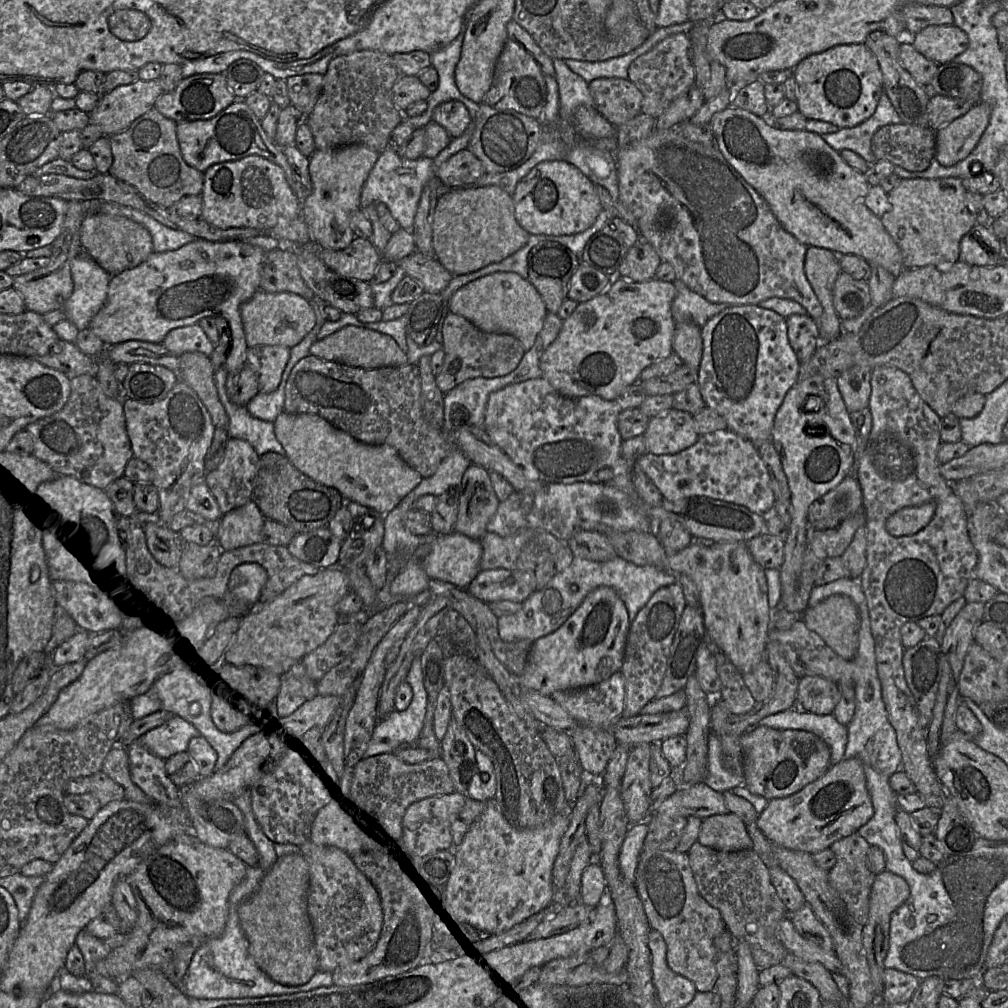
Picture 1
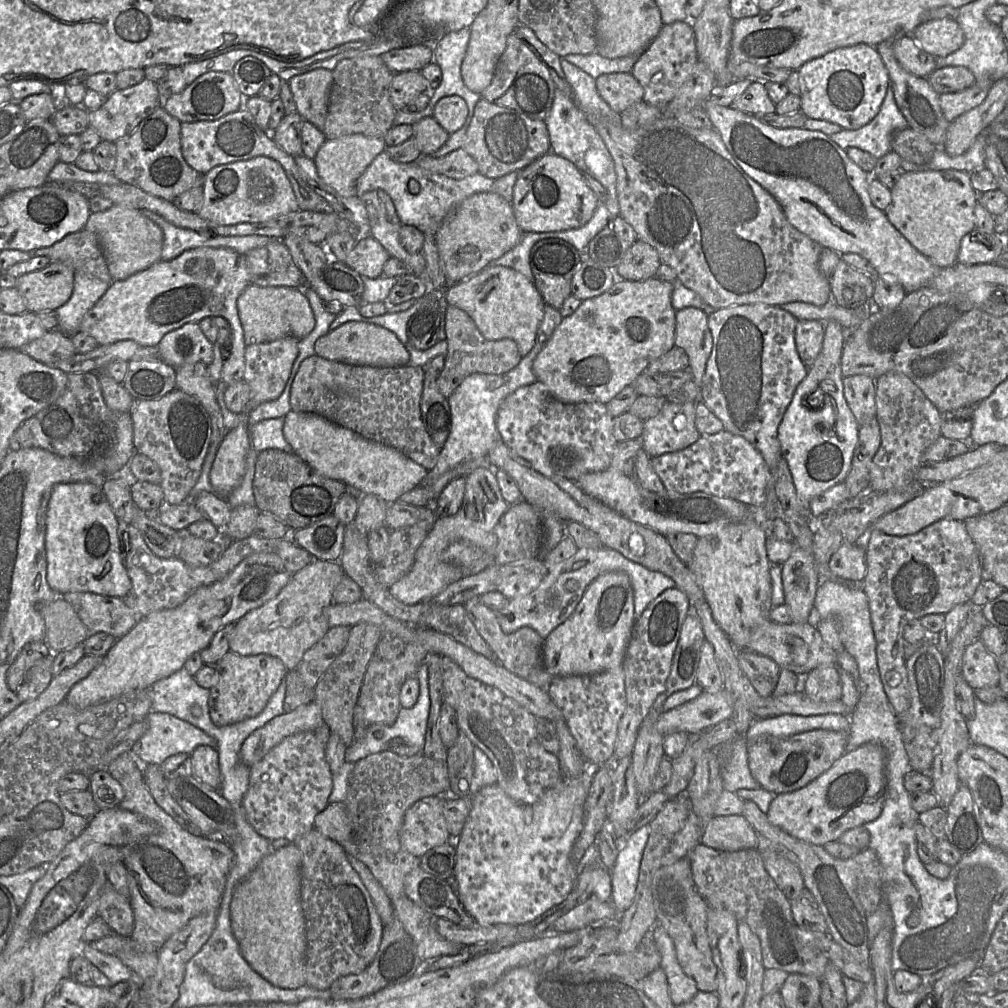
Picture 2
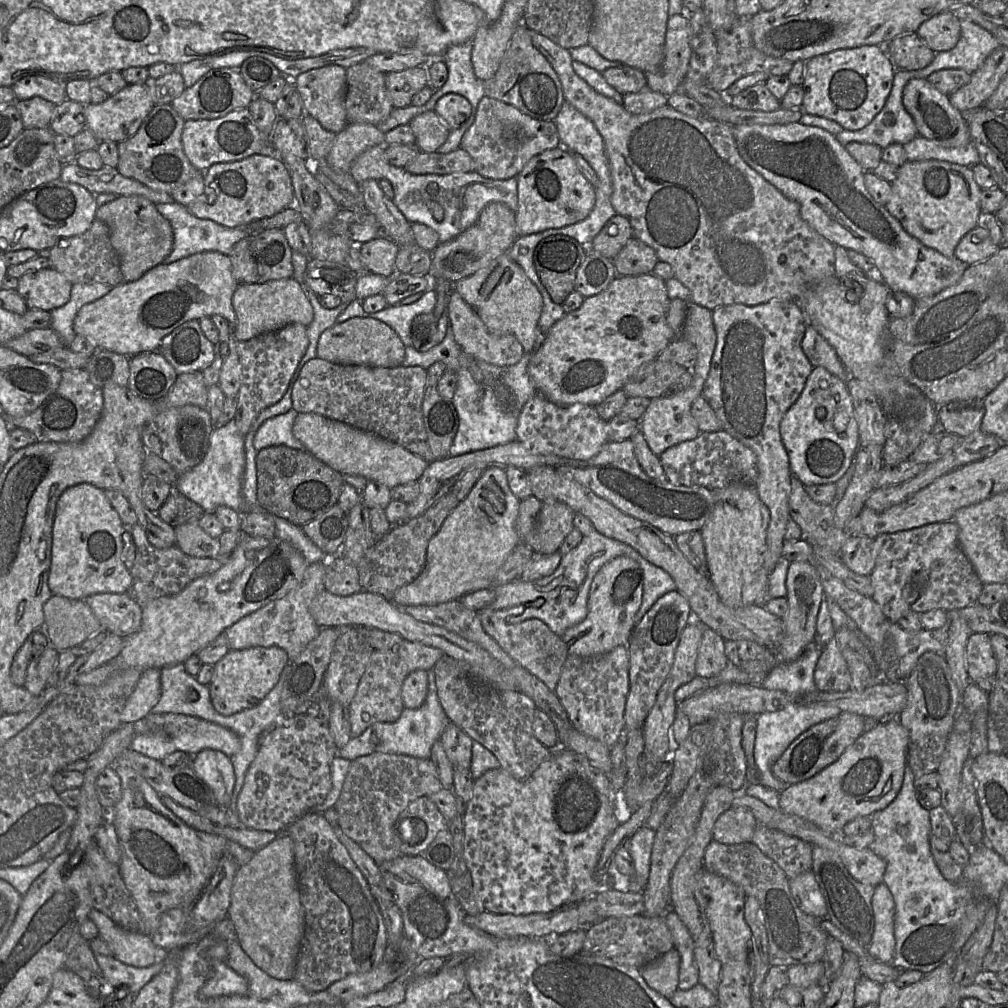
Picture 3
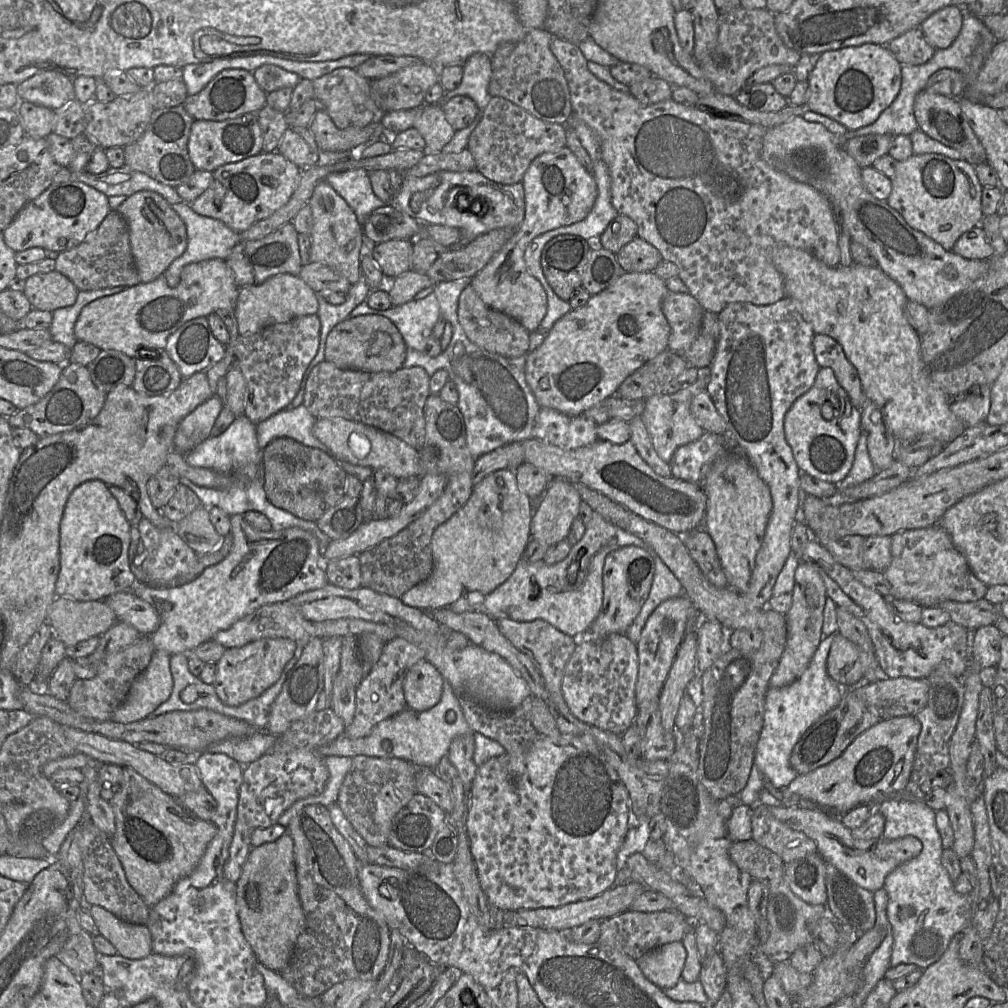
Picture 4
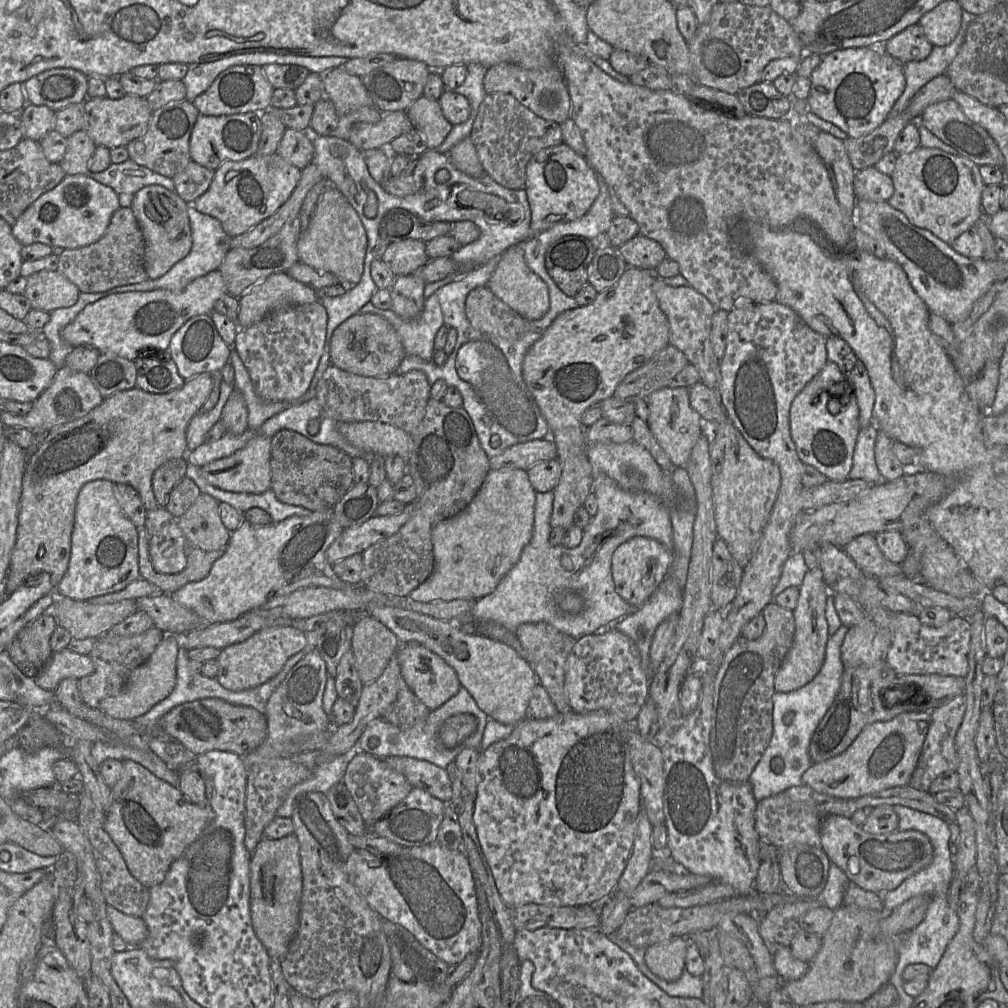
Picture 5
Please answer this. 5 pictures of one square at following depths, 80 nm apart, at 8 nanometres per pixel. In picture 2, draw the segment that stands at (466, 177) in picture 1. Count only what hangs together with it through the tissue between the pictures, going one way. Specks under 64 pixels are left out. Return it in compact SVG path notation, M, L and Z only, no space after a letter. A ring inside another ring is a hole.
M459 148L443 157L422 155L417 162L423 169L457 180L479 172L477 162L463 148Z

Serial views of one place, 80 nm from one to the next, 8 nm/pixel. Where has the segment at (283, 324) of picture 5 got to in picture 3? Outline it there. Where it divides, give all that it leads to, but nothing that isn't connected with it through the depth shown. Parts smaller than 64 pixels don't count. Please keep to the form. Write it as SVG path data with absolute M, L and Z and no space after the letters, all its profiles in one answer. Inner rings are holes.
M289 324L279 330L263 333L247 341L238 341L241 385L237 410L233 418L240 433L246 435L259 413L277 403L287 391L290 380L309 345L307 327Z

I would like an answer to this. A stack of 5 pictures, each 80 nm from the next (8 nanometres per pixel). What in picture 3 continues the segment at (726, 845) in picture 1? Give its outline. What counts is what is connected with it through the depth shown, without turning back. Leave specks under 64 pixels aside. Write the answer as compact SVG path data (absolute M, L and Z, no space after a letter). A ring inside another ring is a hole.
M731 807L716 820L712 840L728 845L752 842L756 824L751 812L742 807Z

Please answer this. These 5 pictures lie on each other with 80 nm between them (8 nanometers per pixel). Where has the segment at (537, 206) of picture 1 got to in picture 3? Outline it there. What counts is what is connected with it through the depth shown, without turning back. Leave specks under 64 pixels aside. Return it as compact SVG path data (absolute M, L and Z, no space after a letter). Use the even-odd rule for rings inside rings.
M559 146L532 158L518 175L518 237L583 221L596 202L596 190L579 170L574 155Z

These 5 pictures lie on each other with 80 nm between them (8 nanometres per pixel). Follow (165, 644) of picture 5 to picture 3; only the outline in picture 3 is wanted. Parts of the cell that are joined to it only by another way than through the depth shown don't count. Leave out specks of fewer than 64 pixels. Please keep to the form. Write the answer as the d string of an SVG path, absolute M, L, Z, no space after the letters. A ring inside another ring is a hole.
M149 668L142 672L135 690L129 697L120 720L122 724L145 721L161 697L161 669Z

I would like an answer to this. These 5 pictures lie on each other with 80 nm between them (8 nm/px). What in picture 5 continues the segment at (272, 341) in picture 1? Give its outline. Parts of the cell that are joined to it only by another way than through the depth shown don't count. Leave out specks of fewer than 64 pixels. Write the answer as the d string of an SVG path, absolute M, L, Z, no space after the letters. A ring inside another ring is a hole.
M278 272L252 286L238 299L236 323L239 328L247 328L277 309L312 303L319 296L316 290L286 272Z

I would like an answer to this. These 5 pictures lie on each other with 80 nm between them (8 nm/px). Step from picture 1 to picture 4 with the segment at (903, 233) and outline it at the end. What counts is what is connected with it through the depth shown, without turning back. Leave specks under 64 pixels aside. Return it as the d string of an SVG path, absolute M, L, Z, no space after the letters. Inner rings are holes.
M912 154L908 159L897 162L890 181L892 188L887 204L898 211L910 227L924 233L945 250L951 251L958 238L978 226L984 217L981 207L984 187L978 180L975 166L964 159L954 160L939 154Z

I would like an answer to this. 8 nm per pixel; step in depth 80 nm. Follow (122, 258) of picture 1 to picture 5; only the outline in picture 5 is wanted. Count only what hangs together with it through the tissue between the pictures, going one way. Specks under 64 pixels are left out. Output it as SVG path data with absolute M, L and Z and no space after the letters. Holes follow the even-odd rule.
M160 185L145 186L134 194L131 210L145 241L144 267L149 279L157 279L185 258L192 247L189 204L175 191Z

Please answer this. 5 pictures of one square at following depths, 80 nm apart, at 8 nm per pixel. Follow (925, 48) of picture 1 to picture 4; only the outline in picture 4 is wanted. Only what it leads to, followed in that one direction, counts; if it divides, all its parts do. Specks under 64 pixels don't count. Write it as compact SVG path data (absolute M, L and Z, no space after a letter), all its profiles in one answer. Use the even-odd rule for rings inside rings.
M950 5L926 18L919 26L926 42L935 50L948 48L961 30L963 11L963 7Z

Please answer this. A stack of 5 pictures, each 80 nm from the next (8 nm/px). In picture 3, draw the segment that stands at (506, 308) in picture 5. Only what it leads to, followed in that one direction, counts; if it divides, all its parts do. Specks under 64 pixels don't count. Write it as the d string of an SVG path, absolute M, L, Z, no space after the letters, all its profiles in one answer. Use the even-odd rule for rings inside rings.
M454 291L451 293L447 304L447 313L454 339L465 353L497 366L516 364L525 354L522 345L514 335L490 333L476 311L465 302L459 293Z

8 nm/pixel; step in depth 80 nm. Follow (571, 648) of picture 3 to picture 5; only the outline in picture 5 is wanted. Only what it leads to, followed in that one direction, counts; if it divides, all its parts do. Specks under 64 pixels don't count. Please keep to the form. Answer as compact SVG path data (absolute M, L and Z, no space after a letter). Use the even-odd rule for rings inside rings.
M635 536L618 546L611 558L615 591L631 606L640 607L668 575L674 559L671 548L645 536Z

